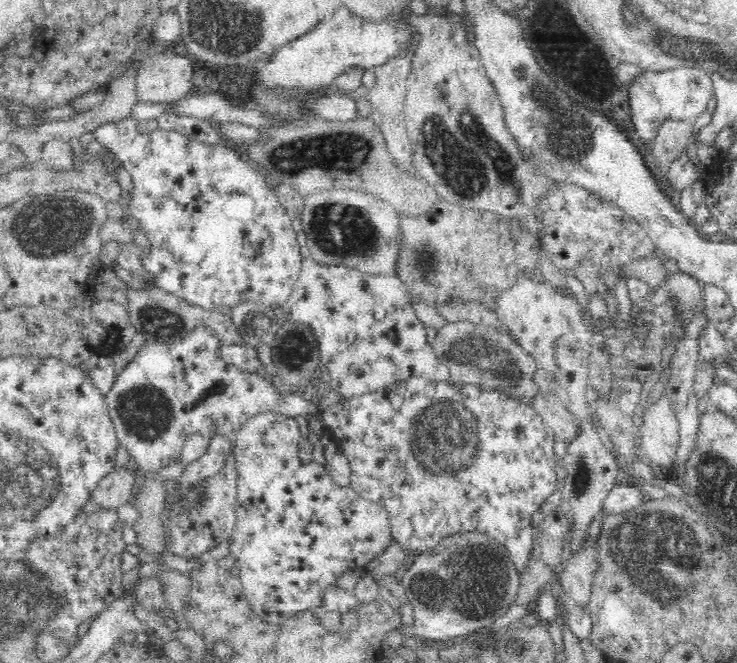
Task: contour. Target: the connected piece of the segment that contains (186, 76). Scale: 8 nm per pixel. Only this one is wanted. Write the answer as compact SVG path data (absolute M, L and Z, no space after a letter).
M175 47L164 53L146 53L136 76L136 94L139 101L164 104L179 101L193 91L193 71L195 60Z

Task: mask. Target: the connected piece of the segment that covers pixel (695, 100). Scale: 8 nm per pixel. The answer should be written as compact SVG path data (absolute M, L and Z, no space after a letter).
M676 68L666 72L641 71L629 86L630 110L634 130L646 145L650 146L656 129L665 120L692 122L693 118L704 116L708 100L712 100L713 80L706 70L700 68Z

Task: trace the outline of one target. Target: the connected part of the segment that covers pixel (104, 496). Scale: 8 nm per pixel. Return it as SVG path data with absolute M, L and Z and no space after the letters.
M116 466L96 485L92 491L92 502L106 510L117 510L129 501L137 476L138 473L130 472L126 466Z

